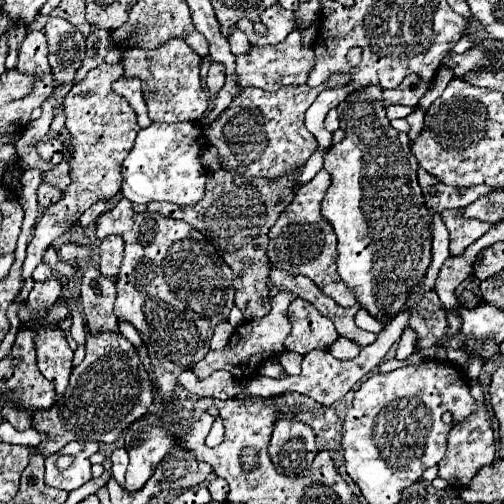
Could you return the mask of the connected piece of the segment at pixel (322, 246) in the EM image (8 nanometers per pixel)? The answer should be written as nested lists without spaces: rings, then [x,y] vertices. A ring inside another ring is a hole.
[[[321,170],[311,182],[303,184],[297,190],[297,196],[293,204],[287,208],[287,212],[281,214],[281,218],[275,222],[275,226],[269,232],[269,246],[267,246],[267,256],[271,264],[279,270],[291,272],[291,274],[303,274],[309,276],[321,292],[331,296],[335,302],[341,306],[353,306],[357,300],[353,292],[343,284],[343,280],[337,276],[337,238],[331,228],[331,224],[321,216],[321,200],[331,184],[329,172]]]

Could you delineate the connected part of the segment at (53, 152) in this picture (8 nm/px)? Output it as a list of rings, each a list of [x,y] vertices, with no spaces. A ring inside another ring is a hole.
[[[47,138],[43,142],[39,142],[37,146],[37,154],[41,160],[47,160],[49,164],[59,164],[63,160],[63,150],[65,150],[65,144],[59,140],[59,138]]]

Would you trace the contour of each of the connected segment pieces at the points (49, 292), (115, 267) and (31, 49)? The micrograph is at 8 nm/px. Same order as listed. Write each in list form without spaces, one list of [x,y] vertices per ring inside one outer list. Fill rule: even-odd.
[[[53,274],[51,278],[47,278],[43,282],[35,282],[33,290],[29,292],[27,304],[33,310],[47,310],[47,308],[51,308],[59,300],[61,288],[63,288],[63,284],[61,284],[57,274]]]
[[[105,236],[99,244],[99,272],[109,280],[119,278],[119,268],[123,262],[123,238],[121,236]]]
[[[29,32],[19,48],[19,62],[17,62],[19,72],[43,76],[51,74],[49,62],[47,62],[47,42],[43,32]]]

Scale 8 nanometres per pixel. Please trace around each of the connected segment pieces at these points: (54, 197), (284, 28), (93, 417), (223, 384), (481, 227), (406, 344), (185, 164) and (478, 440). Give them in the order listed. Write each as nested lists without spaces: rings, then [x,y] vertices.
[[[41,186],[41,188],[39,188],[39,204],[41,204],[41,208],[47,208],[49,204],[57,202],[59,198],[61,198],[61,190],[49,188],[49,186]]]
[[[281,4],[267,8],[261,14],[261,22],[267,28],[265,34],[257,34],[253,30],[253,24],[245,18],[239,20],[237,26],[247,34],[251,44],[279,44],[289,36],[289,32],[295,30],[295,14],[291,10],[285,10]]]
[[[89,332],[85,342],[87,356],[73,368],[65,394],[53,404],[51,410],[35,414],[35,428],[45,432],[47,438],[39,444],[39,452],[49,456],[59,452],[67,442],[93,440],[115,442],[127,426],[141,418],[153,404],[155,392],[145,372],[135,346],[119,332]]]
[[[185,370],[179,374],[179,384],[197,396],[211,396],[219,400],[235,398],[243,392],[243,382],[237,382],[227,372],[213,372],[209,378],[197,380],[191,370]]]
[[[447,210],[441,212],[441,218],[449,230],[451,236],[451,256],[461,256],[463,250],[475,242],[477,238],[481,238],[485,232],[489,232],[491,228],[495,228],[497,224],[487,224],[481,220],[467,220],[467,216],[463,216],[461,210]]]
[[[407,328],[403,334],[407,334],[407,340],[399,340],[399,354],[397,354],[397,360],[405,360],[407,356],[411,356],[415,352],[415,332],[411,328]]]
[[[195,122],[151,124],[139,130],[135,146],[123,162],[123,196],[133,204],[173,202],[179,206],[197,204],[203,198],[207,170],[201,164],[201,150],[207,140]]]
[[[469,378],[469,388],[471,388],[471,396],[477,402],[477,410],[467,416],[467,420],[461,420],[459,424],[453,424],[447,436],[447,454],[443,456],[443,460],[439,462],[439,476],[443,480],[449,482],[449,486],[453,486],[455,490],[461,490],[467,486],[467,482],[473,480],[473,476],[485,468],[491,466],[495,460],[495,430],[491,426],[491,418],[489,412],[485,408],[485,396],[483,396],[483,388],[481,382],[477,378]]]

